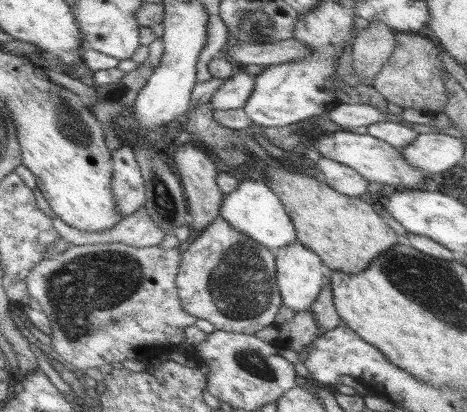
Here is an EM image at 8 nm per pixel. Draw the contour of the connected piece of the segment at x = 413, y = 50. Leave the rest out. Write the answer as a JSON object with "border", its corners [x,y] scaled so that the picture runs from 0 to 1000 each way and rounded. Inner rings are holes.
{"border":[[[850,78],[846,114],[820,158],[812,180],[799,189],[799,216],[833,250],[844,250],[865,265],[897,265],[899,269],[951,269],[961,223],[949,204],[953,163],[940,138],[944,124],[919,92],[893,80]]]}

